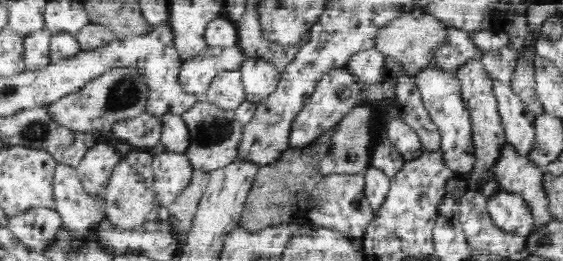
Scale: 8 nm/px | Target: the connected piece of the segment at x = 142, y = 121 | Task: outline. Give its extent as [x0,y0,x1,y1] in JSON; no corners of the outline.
[113,112,161,147]

